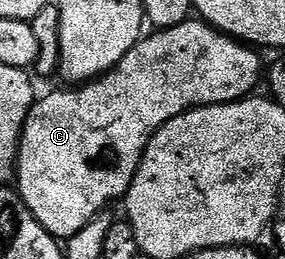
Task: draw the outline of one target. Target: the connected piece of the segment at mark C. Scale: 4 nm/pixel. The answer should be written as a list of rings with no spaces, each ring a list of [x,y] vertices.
[[[188,21],[156,30],[140,38],[112,71],[89,83],[71,85],[40,98],[23,122],[17,160],[17,187],[20,192],[43,191],[44,227],[60,241],[72,239],[95,216],[108,210],[110,199],[122,200],[142,163],[150,139],[159,127],[192,108],[236,103],[248,98],[259,83],[263,63],[254,46],[240,43],[206,21]]]

